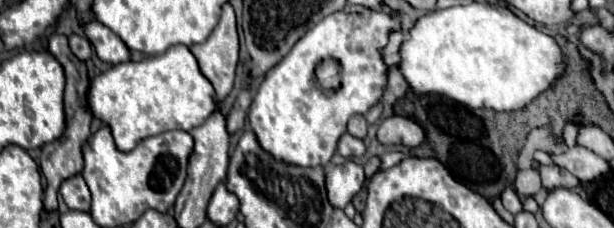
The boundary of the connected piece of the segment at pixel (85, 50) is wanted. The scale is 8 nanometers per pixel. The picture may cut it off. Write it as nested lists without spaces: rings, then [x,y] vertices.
[[[71,35],[69,37],[69,45],[71,45],[71,51],[79,57],[79,59],[83,59],[83,61],[87,61],[89,57],[91,57],[91,41],[87,39],[87,37],[79,37],[79,35]]]

